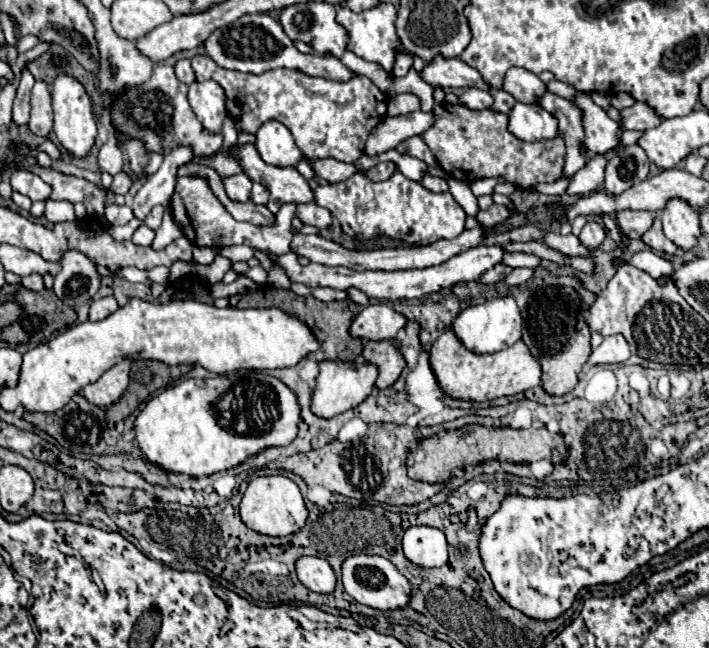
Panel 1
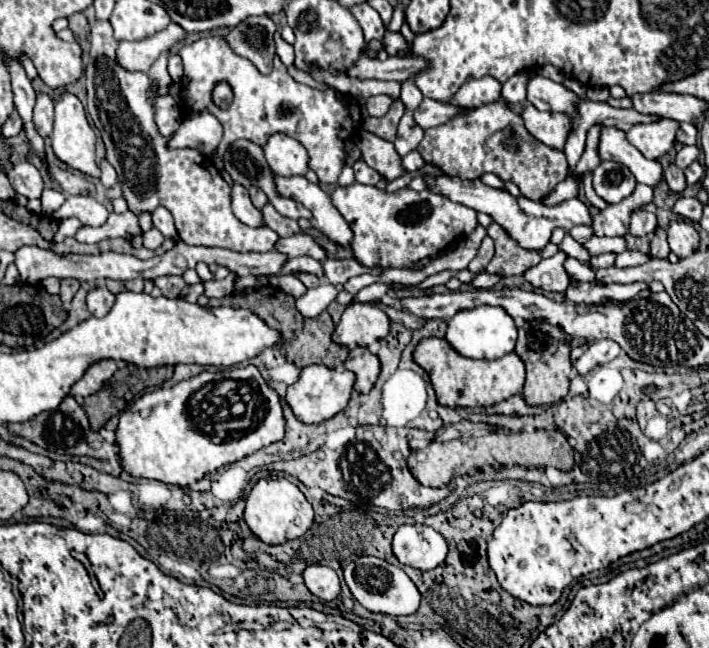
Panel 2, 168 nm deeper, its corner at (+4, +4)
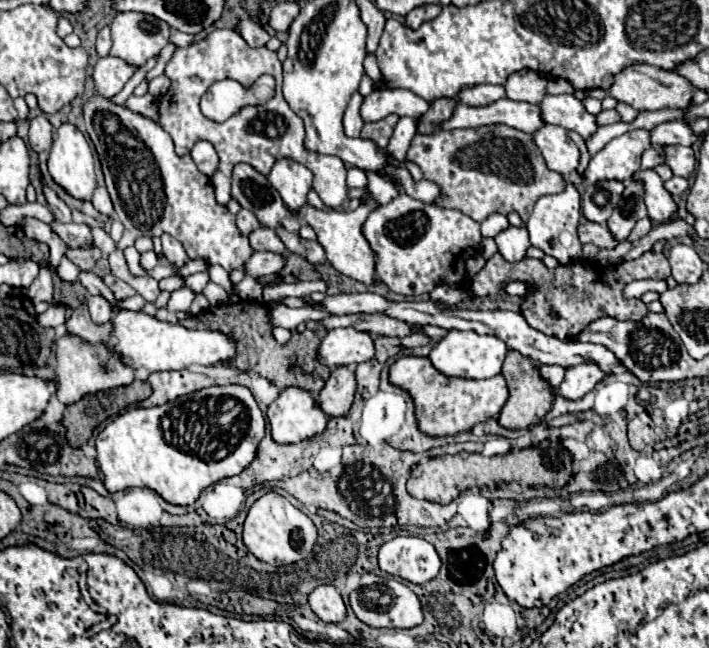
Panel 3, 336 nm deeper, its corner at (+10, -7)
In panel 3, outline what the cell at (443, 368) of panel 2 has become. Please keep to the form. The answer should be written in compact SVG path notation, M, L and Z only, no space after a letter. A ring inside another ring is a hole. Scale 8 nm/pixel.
M406 355L396 359L390 367L388 379L392 385L410 393L414 401L418 429L430 437L444 437L444 435L470 431L474 425L488 421L490 417L496 417L508 399L508 387L502 375L482 381L462 379L462 377L448 379L446 375L434 369L428 357Z

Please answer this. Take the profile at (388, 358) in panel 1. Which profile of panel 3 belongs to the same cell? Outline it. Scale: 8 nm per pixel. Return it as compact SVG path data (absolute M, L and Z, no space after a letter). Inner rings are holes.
M336 367L330 371L330 377L324 389L318 393L316 403L328 417L340 417L350 411L354 393L356 393L354 373L348 367Z

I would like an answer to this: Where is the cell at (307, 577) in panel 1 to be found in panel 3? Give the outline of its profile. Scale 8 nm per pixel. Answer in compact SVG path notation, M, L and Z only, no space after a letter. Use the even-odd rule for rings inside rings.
M334 585L316 587L310 593L308 603L310 603L312 611L326 623L340 623L346 617L346 605Z

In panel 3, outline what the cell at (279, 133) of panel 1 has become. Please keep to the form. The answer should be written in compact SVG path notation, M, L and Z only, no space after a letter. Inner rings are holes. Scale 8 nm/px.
M278 159L268 175L268 181L292 213L298 213L308 203L306 197L312 189L312 175L300 163L294 163L292 159Z

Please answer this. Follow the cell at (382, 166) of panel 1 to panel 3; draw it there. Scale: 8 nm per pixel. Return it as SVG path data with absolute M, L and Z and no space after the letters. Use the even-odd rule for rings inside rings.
M354 167L348 171L348 187L366 187L366 185L368 185L368 179L362 169Z

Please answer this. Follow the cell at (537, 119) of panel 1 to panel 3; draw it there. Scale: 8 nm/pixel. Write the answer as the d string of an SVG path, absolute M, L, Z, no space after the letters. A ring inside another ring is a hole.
M544 125L534 135L534 143L538 145L548 169L568 175L576 171L580 163L580 151L576 143L568 137L564 127L558 125Z

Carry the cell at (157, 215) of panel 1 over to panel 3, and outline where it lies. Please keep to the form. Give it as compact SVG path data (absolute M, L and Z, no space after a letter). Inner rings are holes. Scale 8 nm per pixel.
M162 235L162 247L164 247L164 255L166 255L166 259L172 263L172 265L176 265L176 267L182 267L182 263L186 263L186 259L188 259L188 255L186 255L186 251L184 251L184 247L182 247L182 243L178 241L178 239L174 239L172 235Z

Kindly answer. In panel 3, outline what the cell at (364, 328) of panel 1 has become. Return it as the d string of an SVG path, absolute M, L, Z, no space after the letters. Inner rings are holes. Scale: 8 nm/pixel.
M352 327L332 329L320 341L318 359L326 367L346 367L370 361L374 357L374 343L368 333L356 331Z

